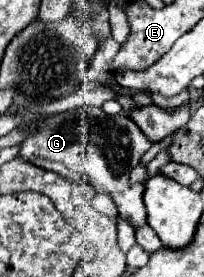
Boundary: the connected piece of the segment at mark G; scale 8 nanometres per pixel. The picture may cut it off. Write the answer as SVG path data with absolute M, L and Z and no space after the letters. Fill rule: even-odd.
M81 106L81 110L61 112L49 116L43 122L37 122L37 132L35 136L23 140L19 158L39 168L63 174L75 182L95 184L99 192L109 192L119 208L119 216L137 230L143 224L147 224L147 212L143 206L145 186L129 184L129 174L149 148L151 142L147 140L147 136L123 112L109 116L101 108ZM79 118L81 118L81 136L79 136Z

